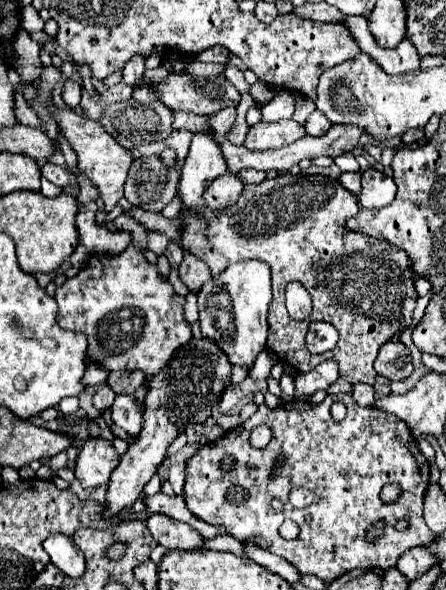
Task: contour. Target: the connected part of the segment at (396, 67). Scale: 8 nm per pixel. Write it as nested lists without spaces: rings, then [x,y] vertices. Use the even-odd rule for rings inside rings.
[[[348,17],[346,25],[350,27],[354,39],[358,41],[362,53],[370,55],[386,73],[408,73],[418,71],[420,59],[412,43],[408,39],[402,39],[394,49],[384,49],[376,43],[372,33],[366,33],[366,19],[364,17]]]

